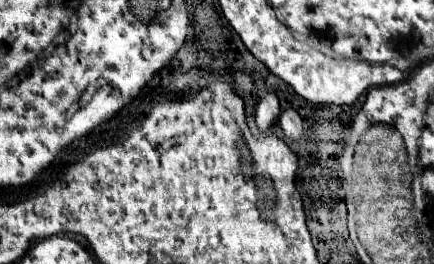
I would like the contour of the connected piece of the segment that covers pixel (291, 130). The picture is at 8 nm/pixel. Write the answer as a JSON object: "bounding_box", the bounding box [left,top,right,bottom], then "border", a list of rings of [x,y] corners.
{"bounding_box":[278,108,304,140],"border":[[[290,108],[290,110],[284,110],[278,122],[280,122],[282,132],[284,132],[286,138],[290,138],[290,140],[300,140],[304,126],[302,126],[302,118],[298,116],[296,110],[292,110],[292,108]]]}

